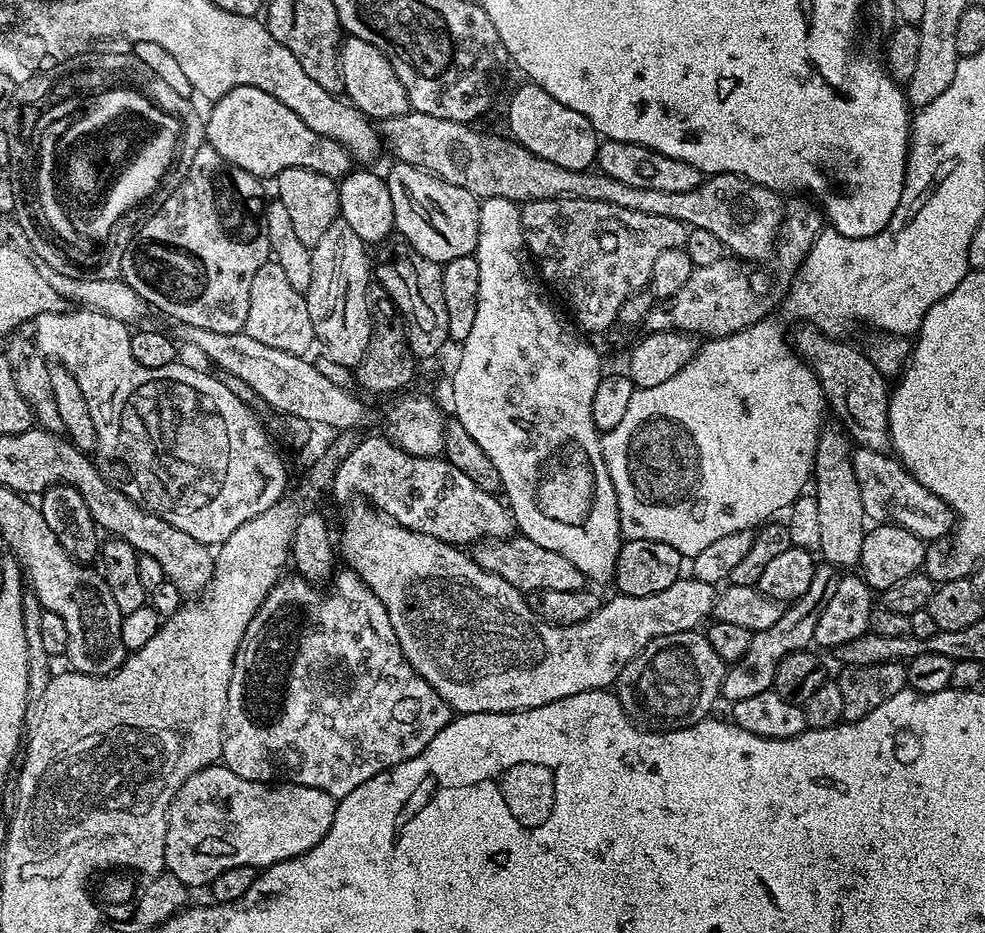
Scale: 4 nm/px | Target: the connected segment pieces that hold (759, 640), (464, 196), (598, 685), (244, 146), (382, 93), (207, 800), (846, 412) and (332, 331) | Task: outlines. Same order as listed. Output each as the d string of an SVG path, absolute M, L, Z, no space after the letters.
M827 562L821 563L810 582L810 590L806 590L802 598L789 603L781 611L778 622L770 626L770 630L753 632L750 638L750 650L746 650L746 654L738 658L738 662L734 662L724 674L720 694L725 701L728 699L729 705L742 702L754 694L769 691L774 682L774 674L778 674L778 662L782 662L782 658L786 658L788 654L803 652L813 647L818 618L822 618L822 610L826 602L830 602L830 598L834 595L834 586L838 586L839 581L837 569Z
M393 163L393 168L386 172L390 202L394 202L394 218L396 219L395 231L418 254L430 258L438 265L449 264L454 258L471 256L475 253L478 234L478 214L480 213L480 200L474 194L467 193L459 186L452 186L426 169L415 168L413 165Z
M398 524L398 540L378 540L378 542L382 542L382 544L374 544L376 552L356 552L356 562L358 562L358 558L364 560L366 556L374 556L374 558L370 558L370 564L368 564L370 574L362 568L359 568L356 573L361 578L366 578L368 589L380 599L382 606L386 606L386 614L390 614L390 626L394 626L394 634L398 638L402 654L410 662L410 666L414 666L414 670L423 680L430 682L432 689L445 700L449 708L456 714L465 712L526 712L530 708L546 706L550 702L573 696L579 692L611 689L615 685L616 679L622 674L622 670L626 670L626 666L630 666L632 659L647 644L654 642L654 638L662 638L666 634L674 634L675 632L690 632L699 629L712 616L712 608L716 604L718 595L717 589L713 585L693 578L681 578L675 580L669 588L658 594L613 595L613 600L605 599L593 616L577 624L548 624L529 606L525 593L515 589L510 582L506 582L506 579L499 577L498 574L488 573L480 568L473 557L457 545L442 542L430 534L422 534L409 528L403 528L401 524Z
M238 86L228 91L222 99L215 101L209 108L212 109L206 112L204 126L207 144L214 150L218 150L218 154L222 154L222 158L226 158L234 166L238 166L250 174L261 178L267 178L267 176L274 178L287 168L305 168L333 178L343 178L353 167L352 157L341 144L310 130L310 126L306 126L306 122L302 122L302 118L298 118L298 114L294 114L294 110L290 110L290 106L282 106L282 102L278 102L278 98L266 94L266 90L258 90L254 86Z
M348 36L340 45L340 77L344 83L343 95L359 112L371 118L373 121L381 122L384 119L405 115L410 110L408 95L398 78L394 74L394 66L370 42L362 42L362 38Z
M220 762L211 764L208 768L199 768L194 774L190 774L190 778L186 778L186 782L182 782L182 786L178 790L178 794L172 803L172 808L168 811L168 833L166 834L164 863L167 871L172 872L175 877L179 878L182 883L186 884L188 888L192 890L202 887L203 884L204 887L211 885L212 880L218 878L218 874L222 874L222 870L230 870L230 866L250 866L257 870L266 869L272 864L277 864L283 860L290 860L293 856L300 856L302 853L311 850L330 830L330 822L334 822L336 805L337 801L333 796L317 788L311 788L310 786L289 784L287 782L272 783L247 780L238 774L234 774Z
M815 326L800 327L804 328L800 328L796 332L796 344L794 340L795 351L798 353L800 359L807 362L810 365L812 371L815 372L816 377L818 378L818 382L820 383L820 389L822 389L824 392L824 399L826 401L827 407L830 409L830 412L833 412L833 414L836 415L842 423L844 423L844 425L842 425L843 431L847 433L847 435L851 437L851 439L855 441L855 443L861 448L869 448L875 452L888 452L890 448L890 433L888 431L888 401L890 399L889 381L884 378L883 374L879 373L878 370L874 368L871 362L868 361L865 353L861 351L859 347L858 349L851 348L850 345L843 344L843 342L840 340L832 340L836 338L833 338L831 335L821 332L820 329Z
M337 218L322 234L322 238L311 249L312 253L312 281L306 293L308 309L310 310L310 322L314 322L314 334L317 341L322 345L323 351L334 359L335 362L341 363L342 366L355 369L360 359L366 354L370 334L372 333L372 315L368 309L368 289L373 283L372 268L368 265L368 252L364 240L350 230L347 222Z

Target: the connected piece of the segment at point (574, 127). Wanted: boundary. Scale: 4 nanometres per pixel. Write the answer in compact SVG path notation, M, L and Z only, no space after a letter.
M524 82L524 85L509 98L508 128L512 131L511 139L530 154L572 171L589 171L595 165L596 152L602 143L594 126L590 126L590 122L582 118L578 110L562 106L558 98L550 98L546 90L531 82Z

